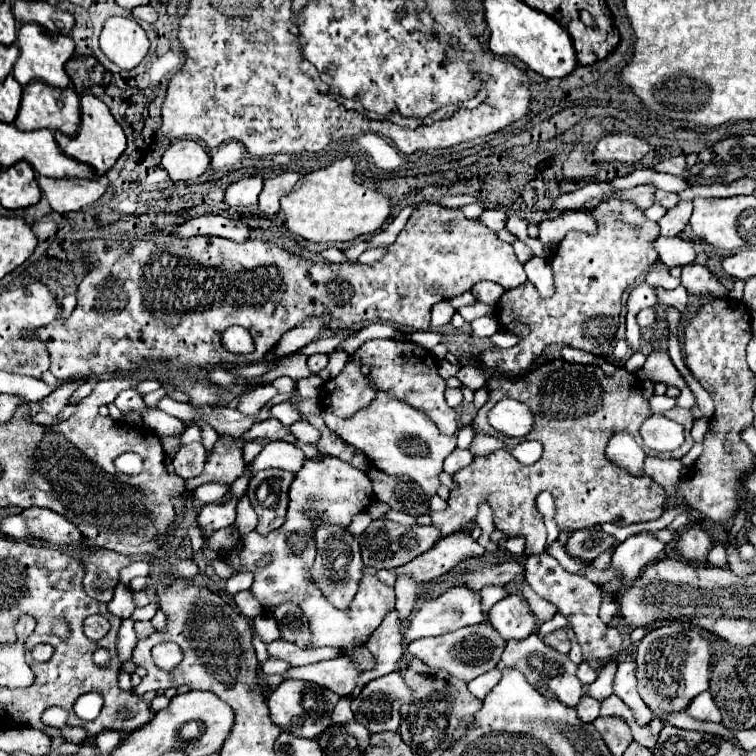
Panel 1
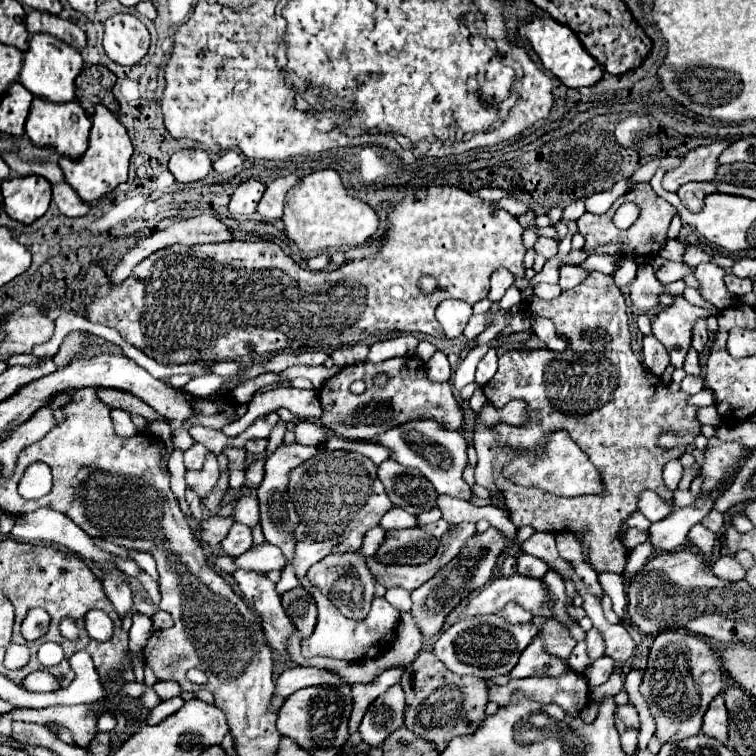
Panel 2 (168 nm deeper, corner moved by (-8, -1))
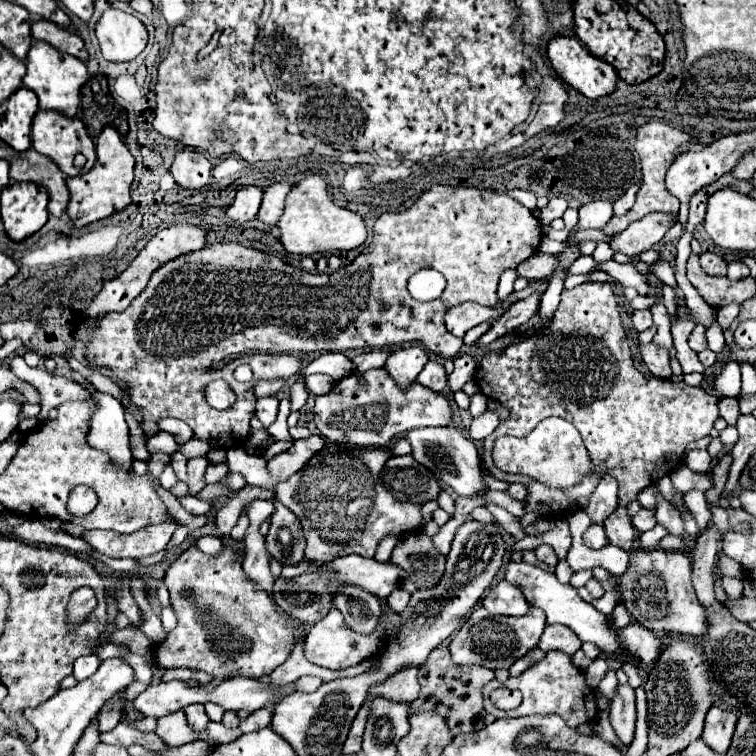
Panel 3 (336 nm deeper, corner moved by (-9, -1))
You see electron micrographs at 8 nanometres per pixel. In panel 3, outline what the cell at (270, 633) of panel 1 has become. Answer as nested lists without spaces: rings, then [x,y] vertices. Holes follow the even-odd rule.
[[[405,668],[395,676],[387,678],[383,684],[371,688],[373,696],[385,696],[393,702],[411,704],[419,696],[419,682],[417,682],[417,668]]]

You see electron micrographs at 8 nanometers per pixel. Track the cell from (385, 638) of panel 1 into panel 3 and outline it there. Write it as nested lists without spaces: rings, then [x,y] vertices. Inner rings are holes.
[[[373,696],[367,698],[367,702],[363,704],[363,708],[359,710],[359,714],[355,716],[353,720],[353,726],[349,730],[349,736],[343,744],[343,754],[357,754],[361,750],[361,736],[363,736],[363,728],[365,728],[365,722],[367,722],[367,714],[369,714],[369,702],[373,700]]]

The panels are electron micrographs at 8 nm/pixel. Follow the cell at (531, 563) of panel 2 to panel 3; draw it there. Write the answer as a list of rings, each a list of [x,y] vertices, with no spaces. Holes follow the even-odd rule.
[[[541,544],[541,548],[535,548],[535,554],[537,554],[537,558],[541,560],[541,562],[545,562],[545,564],[549,564],[549,566],[557,566],[557,554],[547,546],[547,544]]]

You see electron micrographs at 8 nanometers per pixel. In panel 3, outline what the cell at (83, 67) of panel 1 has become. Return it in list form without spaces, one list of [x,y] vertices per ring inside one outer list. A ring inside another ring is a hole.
[[[97,74],[91,76],[81,90],[81,120],[85,122],[91,138],[97,138],[109,124],[117,128],[117,132],[129,132],[129,128],[125,128],[127,114],[123,112],[123,106],[117,106],[121,96],[115,92],[113,84],[115,82],[105,74]]]

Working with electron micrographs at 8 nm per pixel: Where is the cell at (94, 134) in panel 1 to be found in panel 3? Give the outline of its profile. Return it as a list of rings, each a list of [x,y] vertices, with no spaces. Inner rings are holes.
[[[107,126],[101,136],[97,138],[97,162],[95,168],[87,174],[81,174],[77,178],[67,178],[69,188],[69,204],[65,214],[71,218],[75,228],[83,228],[87,224],[93,224],[97,220],[109,218],[115,212],[125,210],[131,204],[131,192],[129,186],[133,182],[133,166],[135,158],[123,144],[121,136],[113,126]]]

